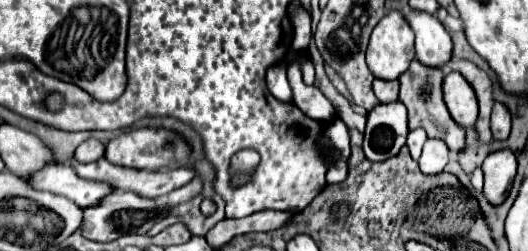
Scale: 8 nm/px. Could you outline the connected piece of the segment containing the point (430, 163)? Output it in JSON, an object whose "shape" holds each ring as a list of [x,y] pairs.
{"shape":[[[429,138],[423,146],[423,154],[419,158],[419,168],[425,174],[437,174],[443,172],[445,164],[449,160],[449,148],[439,138]]]}

